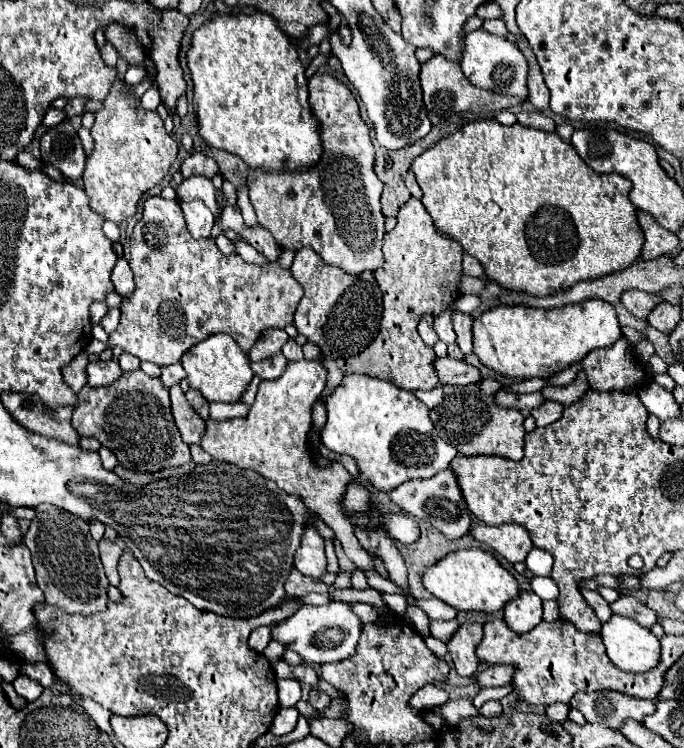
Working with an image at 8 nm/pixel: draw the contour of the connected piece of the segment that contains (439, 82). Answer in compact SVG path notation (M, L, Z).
M440 54L422 64L420 82L424 90L424 106L428 110L428 118L432 124L442 122L450 114L456 114L456 112L498 112L498 110L508 110L508 108L516 108L522 104L522 100L516 100L516 96L504 96L504 94L482 90L482 88L478 90L462 74L462 68L458 64L452 64L448 58Z

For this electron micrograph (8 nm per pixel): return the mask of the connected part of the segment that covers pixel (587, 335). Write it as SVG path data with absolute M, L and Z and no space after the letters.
M584 300L580 304L538 310L528 306L496 306L482 312L474 324L474 354L480 362L508 378L550 378L552 374L580 362L596 348L608 348L620 336L620 324L612 304Z

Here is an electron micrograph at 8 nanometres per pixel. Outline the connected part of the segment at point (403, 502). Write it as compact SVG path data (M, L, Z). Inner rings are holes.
M450 468L438 472L428 480L408 480L400 484L390 492L390 500L400 510L404 510L404 514L420 520L430 520L430 524L440 530L448 540L458 540L470 530L472 512L468 512L464 496L460 496L460 486L456 484L456 474Z

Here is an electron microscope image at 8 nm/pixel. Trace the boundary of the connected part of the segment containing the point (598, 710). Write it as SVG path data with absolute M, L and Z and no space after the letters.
M616 690L576 692L576 696L570 700L570 706L578 708L588 722L600 722L614 730L630 718L642 722L642 718L652 714L656 708L652 700L634 698Z

